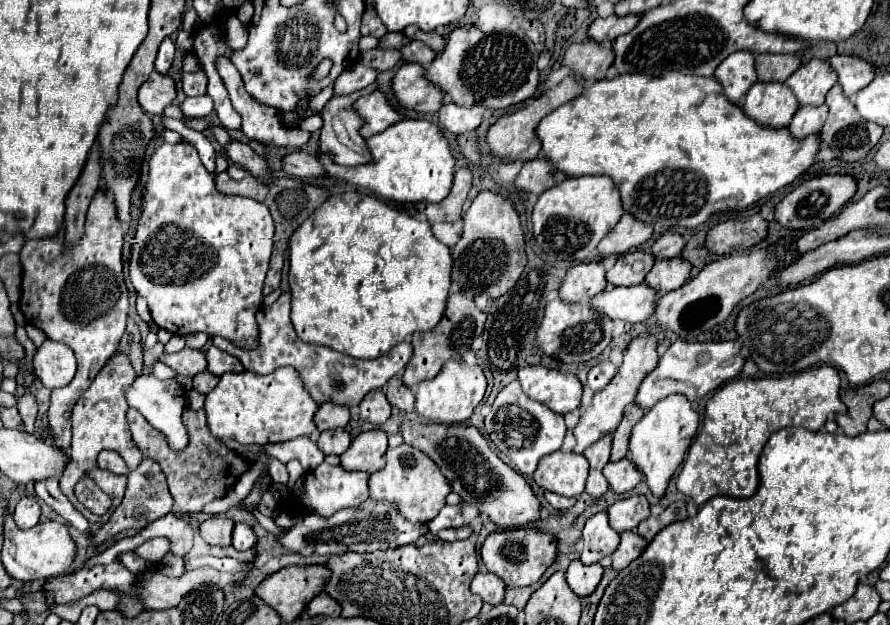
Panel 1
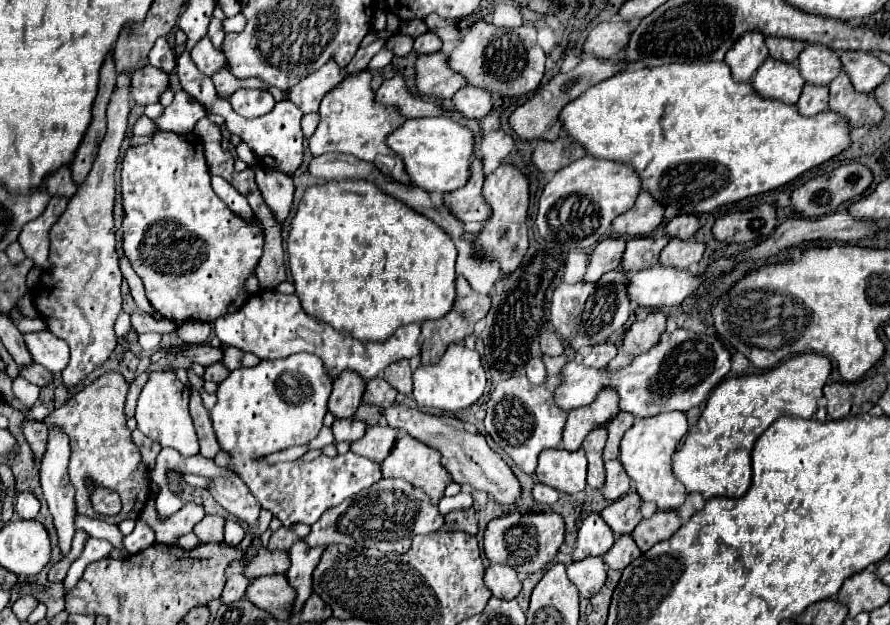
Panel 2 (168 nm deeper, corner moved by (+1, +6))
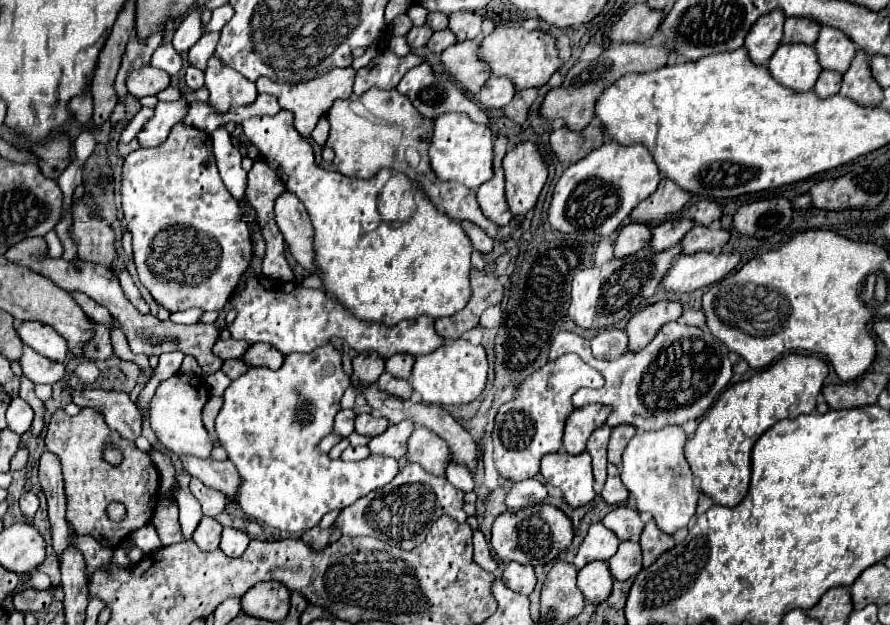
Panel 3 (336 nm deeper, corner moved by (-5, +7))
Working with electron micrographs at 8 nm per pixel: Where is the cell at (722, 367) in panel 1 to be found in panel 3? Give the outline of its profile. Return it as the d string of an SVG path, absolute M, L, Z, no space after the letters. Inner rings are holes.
M668 323L664 325L658 335L652 339L652 343L648 343L640 353L624 353L622 357L614 359L614 361L598 361L592 357L590 353L590 341L586 337L580 337L576 333L558 333L552 341L550 347L550 359L556 359L556 355L562 353L578 353L580 359L584 363L588 363L590 367L596 367L602 377L604 377L604 387L600 389L580 389L574 393L572 403L574 407L584 407L584 405L592 405L592 403L602 403L602 405L610 405L616 411L616 425L620 423L630 423L642 431L652 431L652 429L660 429L664 425L682 425L690 419L698 419L702 417L708 407L714 403L716 395L720 395L724 391L724 387L730 383L732 379L732 363L728 359L726 347L720 339L716 339L710 331L702 331L698 327L690 327L684 323Z

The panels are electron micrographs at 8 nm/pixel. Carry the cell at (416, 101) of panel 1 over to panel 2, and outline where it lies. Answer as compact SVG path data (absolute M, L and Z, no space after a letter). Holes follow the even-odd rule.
M444 52L420 56L416 62L416 84L422 96L452 98L454 92L466 86L466 78L454 72Z

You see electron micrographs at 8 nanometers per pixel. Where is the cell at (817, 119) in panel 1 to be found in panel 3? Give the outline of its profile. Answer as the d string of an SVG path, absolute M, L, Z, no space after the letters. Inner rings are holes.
M822 71L814 85L814 93L820 99L828 99L828 97L836 95L840 91L840 79L842 79L842 75L834 75L834 71Z

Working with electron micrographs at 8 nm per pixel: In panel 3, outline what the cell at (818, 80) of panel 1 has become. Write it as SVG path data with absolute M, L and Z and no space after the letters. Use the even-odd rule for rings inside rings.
M822 27L818 41L814 43L818 63L826 71L844 73L850 67L850 61L856 53L856 45L842 33L832 27Z

